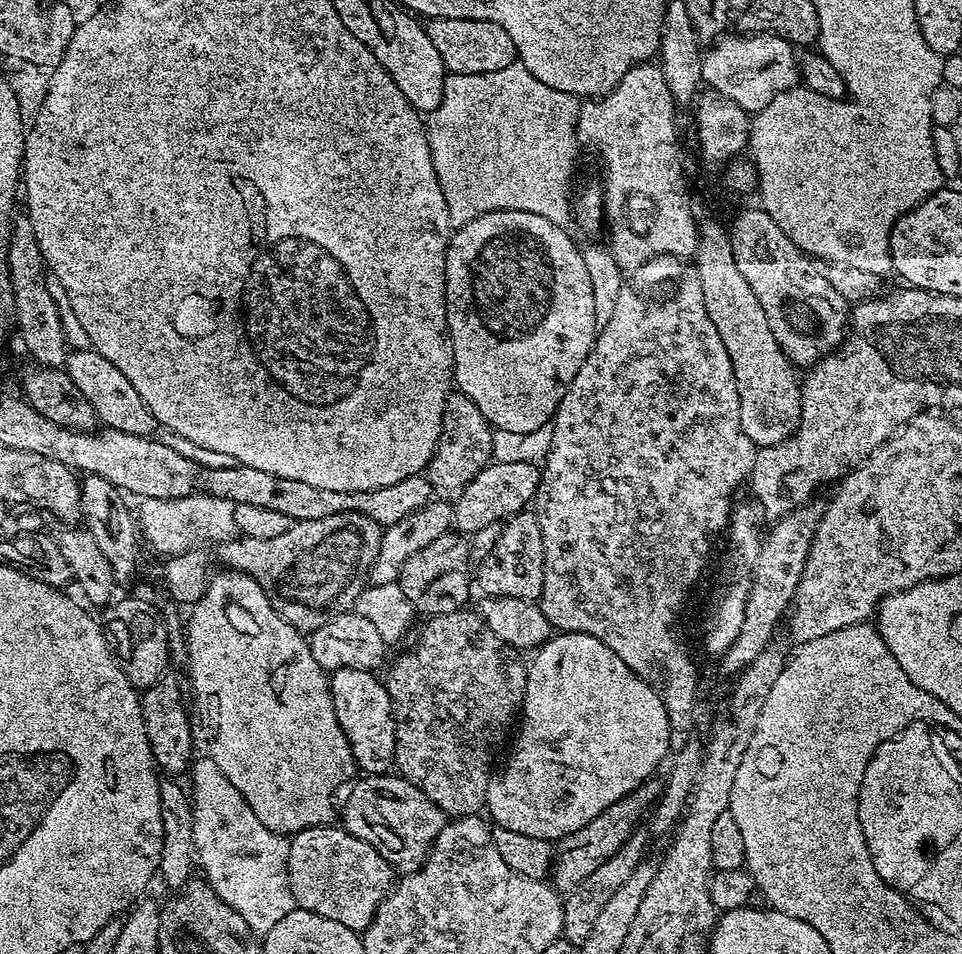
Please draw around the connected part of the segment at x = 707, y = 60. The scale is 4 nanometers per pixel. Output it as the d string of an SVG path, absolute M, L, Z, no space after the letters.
M765 32L730 35L720 36L703 53L701 78L709 89L730 98L730 102L738 102L749 114L755 114L770 106L778 94L797 87L800 80L798 52L787 40Z

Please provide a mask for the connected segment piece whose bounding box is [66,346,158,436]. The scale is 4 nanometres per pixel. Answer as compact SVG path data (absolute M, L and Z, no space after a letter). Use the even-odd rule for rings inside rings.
M83 347L77 352L76 349L69 351L66 370L70 374L70 382L74 382L74 386L78 386L78 390L82 390L82 398L86 398L86 402L90 402L90 406L94 406L97 421L105 428L122 430L122 434L152 436L158 428L154 414L150 414L146 402L142 402L142 398L138 398L138 390L134 390L134 386L130 386L126 374L122 374L122 370L118 370L118 366L114 366L114 362L102 358L102 354L98 354L95 348Z

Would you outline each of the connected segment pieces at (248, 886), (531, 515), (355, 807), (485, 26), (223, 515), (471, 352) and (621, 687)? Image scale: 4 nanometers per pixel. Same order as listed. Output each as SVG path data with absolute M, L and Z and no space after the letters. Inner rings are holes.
M201 755L201 760L200 757L193 759L191 776L194 846L199 871L204 871L201 872L203 879L208 881L214 894L218 894L218 898L226 902L226 906L230 906L242 916L253 934L263 934L274 930L274 926L282 922L282 918L286 918L286 914L290 914L296 907L296 899L288 881L289 837L274 830L266 830L266 826L258 822L258 817L254 814L254 810L250 810L246 798L242 798L242 794L234 790L234 785L226 778L226 774L218 770L218 762L211 760L208 755Z
M535 511L519 512L500 524L498 542L495 543L490 556L478 564L474 580L484 596L539 601L544 585L544 551L542 526L538 526Z
M399 774L361 775L347 792L342 820L345 830L354 834L354 838L362 838L362 842L374 846L374 850L378 850L378 854L382 854L393 869L404 874L418 871L444 828L444 812L438 810L438 806L434 806L434 802L430 802L430 798L426 798L418 786Z
M438 18L423 21L426 34L442 57L445 73L448 74L490 74L494 70L506 70L506 66L517 63L516 47L498 26L498 22L486 22L474 18Z
M195 494L189 498L180 499L146 499L141 501L140 507L142 512L138 514L138 524L145 538L152 544L153 548L162 553L166 554L165 557L171 558L179 553L191 551L191 548L198 540L212 540L214 544L221 544L226 541L234 541L240 536L238 530L238 522L235 521L234 510L236 504L228 499L216 498L211 496L201 496Z
M498 210L490 214L482 214L474 218L474 222L459 225L451 233L446 250L446 322L448 337L452 343L452 374L455 387L487 418L493 429L510 430L513 434L530 434L530 430L538 430L538 426L549 423L555 417L556 408L562 402L570 382L574 382L574 374L578 374L578 366L586 362L592 344L596 340L598 325L594 314L594 290L590 286L590 270L586 270L586 262L581 245L576 245L567 236L565 229L559 224L550 222L538 214L530 214L522 210Z
M560 632L535 649L533 656L536 657L528 664L518 731L511 741L504 769L493 775L488 787L486 812L497 828L559 842L574 834L574 830L582 830L586 822L598 818L602 810L614 806L614 802L630 794L639 784L653 779L655 772L652 771L664 759L669 759L668 747L672 744L674 729L659 691L634 674L634 670L630 670L610 646L598 642L598 638Z

